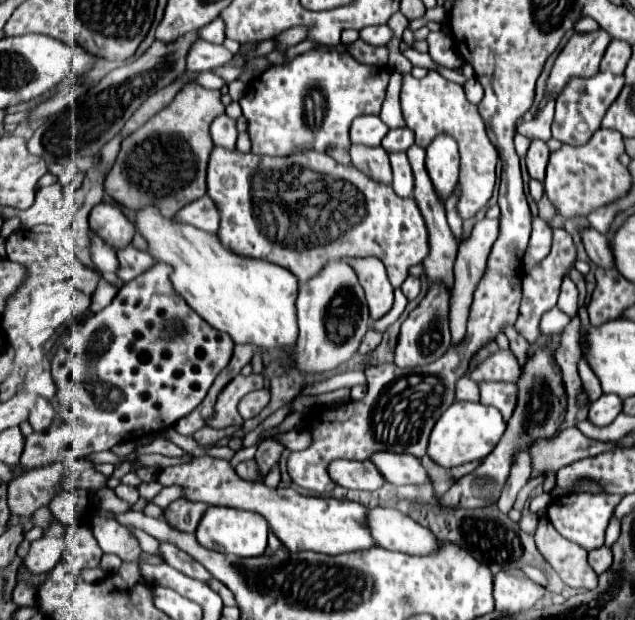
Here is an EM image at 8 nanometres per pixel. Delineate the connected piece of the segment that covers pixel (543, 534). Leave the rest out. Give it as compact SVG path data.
M554 527L536 529L536 547L560 579L574 589L594 589L598 575L588 565L584 549L564 539Z

